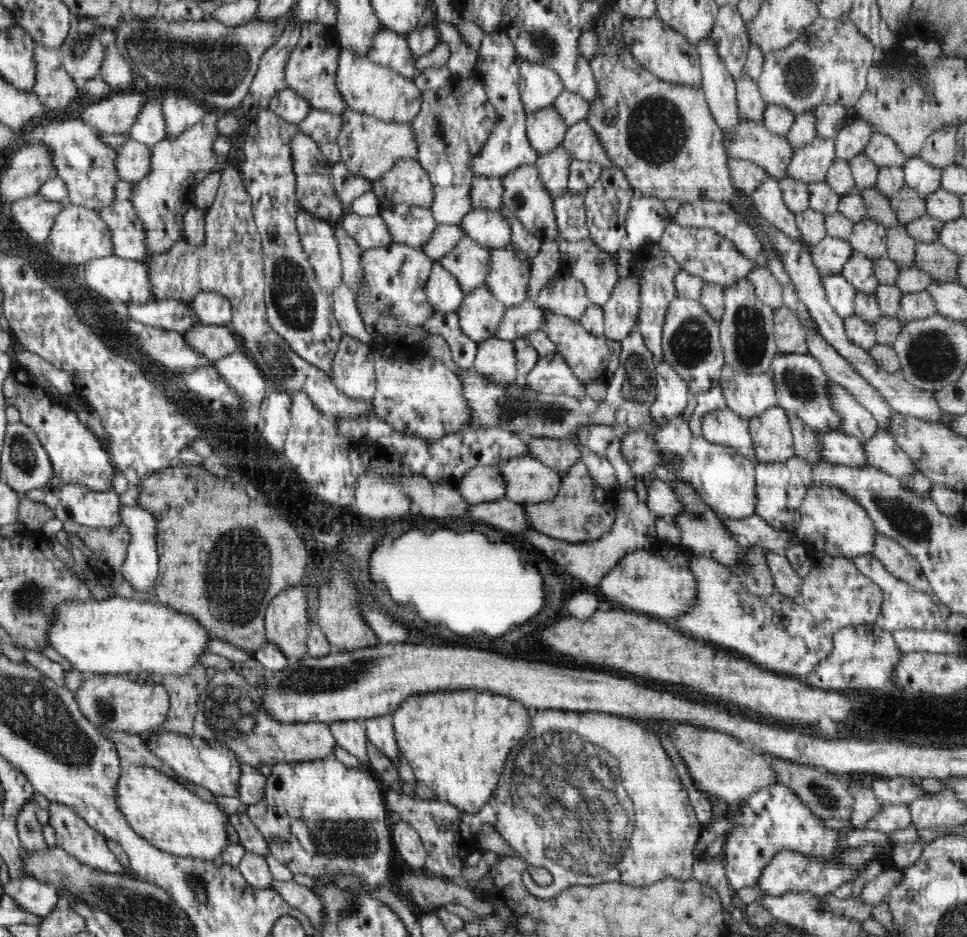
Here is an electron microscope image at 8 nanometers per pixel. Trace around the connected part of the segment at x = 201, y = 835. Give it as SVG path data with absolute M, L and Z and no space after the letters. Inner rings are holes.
M130 764L122 769L115 801L130 828L168 854L212 861L230 845L226 835L228 815L152 767Z

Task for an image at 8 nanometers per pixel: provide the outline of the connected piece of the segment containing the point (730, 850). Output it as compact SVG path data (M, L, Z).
M781 781L752 795L744 805L736 805L740 808L734 812L732 818L736 820L737 827L730 831L725 842L726 848L722 851L726 878L733 890L755 886L762 876L762 870L771 863L772 857L778 851L790 849L831 861L844 850L838 845L841 830L827 828L823 819L816 817L798 799L798 795Z

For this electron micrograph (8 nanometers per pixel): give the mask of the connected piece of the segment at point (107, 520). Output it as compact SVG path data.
M54 478L45 489L42 489L42 495L38 498L38 501L48 505L56 513L58 520L62 520L64 523L74 521L90 528L116 528L116 526L123 524L122 517L120 517L120 508L124 504L114 490L94 492L83 485L80 486L72 482L66 483Z

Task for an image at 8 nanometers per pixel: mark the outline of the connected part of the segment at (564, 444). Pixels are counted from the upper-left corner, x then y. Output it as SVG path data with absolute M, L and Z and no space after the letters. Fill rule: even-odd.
M544 437L530 438L526 442L530 456L546 466L564 474L576 461L580 461L578 446L566 439Z

